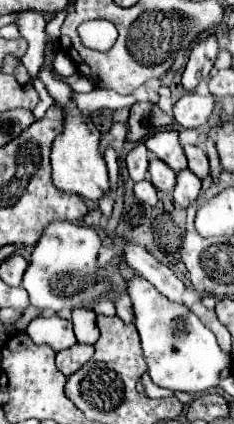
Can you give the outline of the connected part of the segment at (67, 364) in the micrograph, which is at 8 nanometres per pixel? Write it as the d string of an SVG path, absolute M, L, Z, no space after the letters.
M77 343L75 347L57 353L57 369L63 375L73 375L79 367L83 367L89 359L93 357L93 347L91 345L81 345Z

